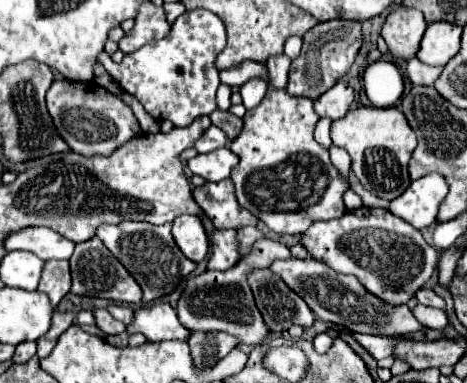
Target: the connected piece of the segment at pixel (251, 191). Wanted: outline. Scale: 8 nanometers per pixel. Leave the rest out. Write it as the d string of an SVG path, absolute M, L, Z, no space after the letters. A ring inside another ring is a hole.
M268 86L263 101L245 113L243 131L231 143L231 151L239 157L239 165L231 171L239 205L251 211L275 233L301 235L311 223L341 217L347 213L343 193L349 189L349 181L333 167L329 151L313 139L313 131L319 117L313 111L313 101L307 97L293 97L285 89Z

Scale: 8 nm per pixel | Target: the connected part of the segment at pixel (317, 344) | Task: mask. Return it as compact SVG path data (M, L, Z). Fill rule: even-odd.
M326 332L320 333L313 340L313 345L319 354L325 354L332 346L333 338Z

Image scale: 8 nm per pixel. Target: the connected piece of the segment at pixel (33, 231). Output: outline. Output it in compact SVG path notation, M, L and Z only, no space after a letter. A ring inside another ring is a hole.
M25 227L5 239L5 251L31 251L43 261L69 259L73 255L73 247L75 243L49 227Z

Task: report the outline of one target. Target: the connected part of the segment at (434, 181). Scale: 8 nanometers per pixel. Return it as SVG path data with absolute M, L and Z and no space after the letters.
M431 173L413 181L403 195L391 201L389 211L411 223L415 229L425 229L437 223L439 205L443 203L445 193L447 181L439 173Z

